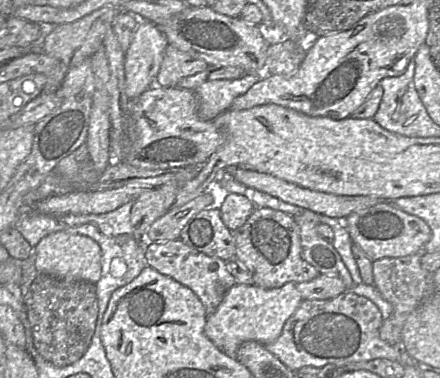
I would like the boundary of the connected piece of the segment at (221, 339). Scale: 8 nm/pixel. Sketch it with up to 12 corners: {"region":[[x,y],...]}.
{"region":[[296,284],[233,285],[205,335],[234,357],[280,336],[303,301]]}

